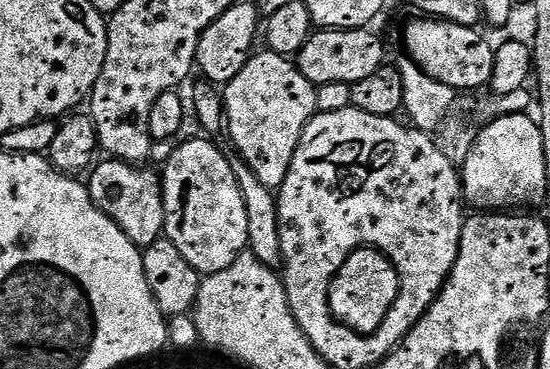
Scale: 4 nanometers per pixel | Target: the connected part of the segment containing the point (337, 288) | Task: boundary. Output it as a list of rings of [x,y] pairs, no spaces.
[[[373,246],[357,249],[341,265],[340,271],[334,277],[329,291],[329,307],[334,320],[348,327],[354,333],[370,336],[383,325],[398,298],[401,289],[398,269],[391,263],[382,250]]]

